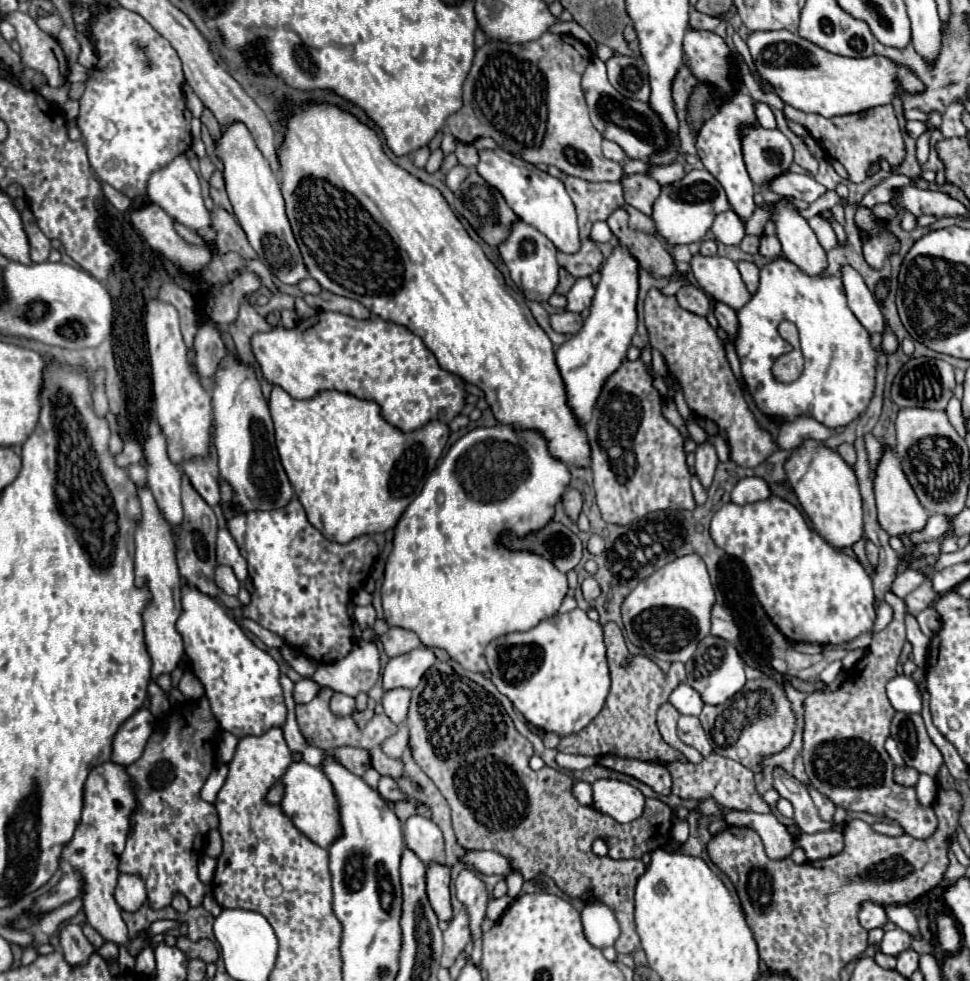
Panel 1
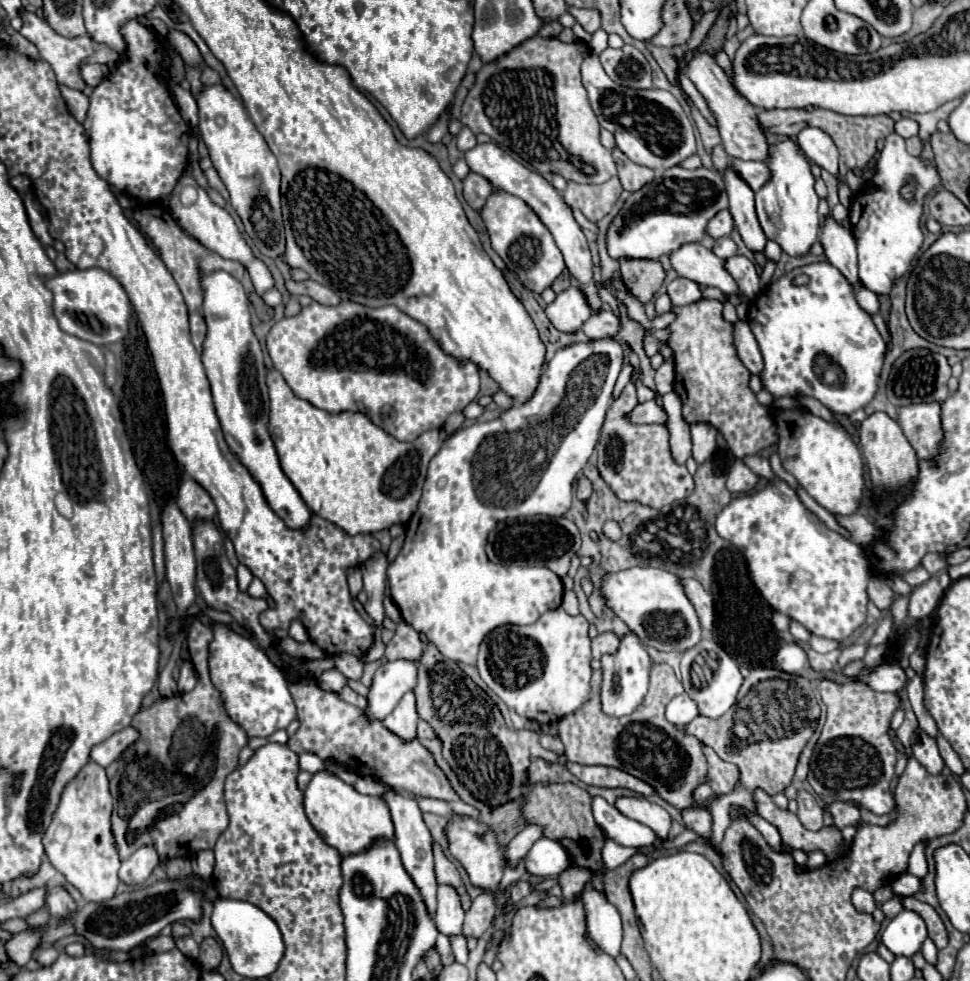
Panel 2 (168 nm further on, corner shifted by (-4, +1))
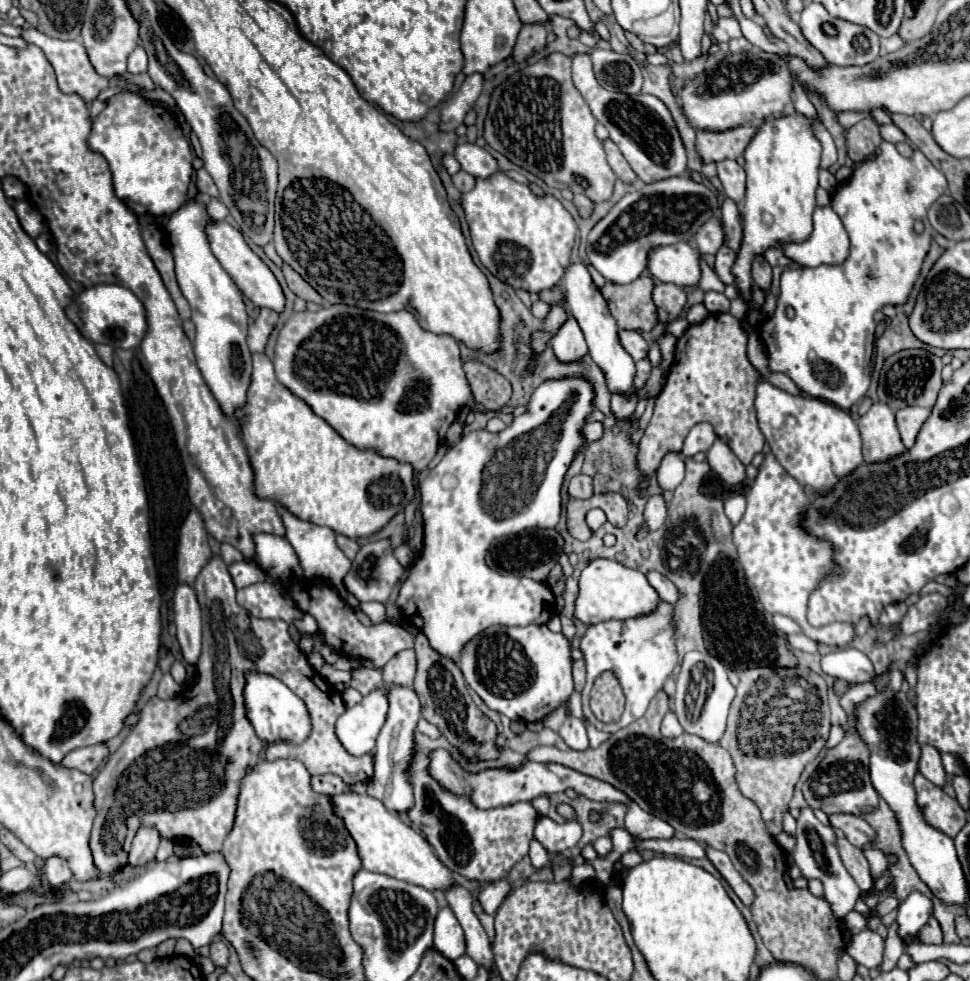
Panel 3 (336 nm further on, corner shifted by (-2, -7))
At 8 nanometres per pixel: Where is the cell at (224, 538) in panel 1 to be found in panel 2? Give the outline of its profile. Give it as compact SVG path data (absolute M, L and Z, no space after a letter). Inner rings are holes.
M254 579L246 591L250 597L258 597L258 599L268 599L268 591L264 587L264 583L260 579Z

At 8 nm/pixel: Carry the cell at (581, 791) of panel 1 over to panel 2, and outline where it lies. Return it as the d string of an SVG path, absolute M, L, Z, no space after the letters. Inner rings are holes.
M602 797L592 799L592 811L596 825L606 833L606 837L622 847L640 849L650 847L658 841L658 835L650 827L624 817L614 805L606 803Z

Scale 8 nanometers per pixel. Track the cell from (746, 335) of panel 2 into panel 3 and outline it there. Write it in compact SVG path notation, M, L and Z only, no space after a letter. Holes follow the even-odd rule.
M764 375L756 385L756 411L760 429L778 463L800 485L812 487L816 495L828 495L832 487L862 465L860 431L852 417L836 405L812 397L792 397L774 387Z

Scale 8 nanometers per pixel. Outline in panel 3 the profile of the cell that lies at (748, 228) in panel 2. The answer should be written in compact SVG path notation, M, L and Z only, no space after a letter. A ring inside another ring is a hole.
M758 257L758 259L752 261L752 279L762 291L766 291L772 283L772 267L768 265L768 261L764 257Z

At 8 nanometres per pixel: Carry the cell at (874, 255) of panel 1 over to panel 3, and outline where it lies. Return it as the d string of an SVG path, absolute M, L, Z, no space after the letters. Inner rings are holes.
M884 141L884 143L880 145L880 149L882 149L880 155L876 155L874 159L862 161L862 163L858 163L858 165L854 167L852 179L850 179L848 183L844 183L844 185L838 185L838 189L836 189L836 193L834 193L834 199L832 199L834 211L836 211L838 217L842 219L842 225L844 225L844 229L848 231L848 237L850 237L850 257L848 257L848 261L846 261L844 265L820 265L820 267L814 267L814 269L812 269L812 267L786 269L786 271L782 273L782 279L780 279L782 291L780 291L780 297L778 297L778 301L776 301L776 309L774 309L772 317L762 317L762 319L758 321L758 325L756 325L758 337L760 337L760 341L762 341L764 347L766 347L768 369L770 369L770 373L784 373L784 375L788 375L788 377L798 385L798 389L800 389L804 395L810 395L810 397L814 397L814 399L822 399L822 401L832 403L832 405L836 405L836 407L840 407L840 409L844 409L844 411L848 411L852 405L860 403L860 401L864 399L868 387L870 387L872 355L874 355L874 329L876 329L876 325L874 325L874 313L880 311L884 305L900 305L900 303L904 303L904 301L908 299L908 295L910 295L910 291L912 291L912 287L914 287L914 281L916 281L918 275L920 275L920 267L922 267L922 261L924 261L924 257L926 257L926 253L928 253L928 249L930 249L930 239L932 239L932 233L934 233L934 229L928 225L926 213L928 213L930 205L932 205L940 195L944 195L946 189L948 189L946 177L944 177L944 175L942 175L918 149L914 151L914 157L912 157L912 159L902 157L902 155L896 151L896 145L892 145L892 143L888 143L888 141ZM916 219L922 219L922 221L924 221L924 231L922 231L922 233L916 233L916 231L914 231L914 221L916 221ZM786 307L792 307L792 309L794 309L794 315L792 315L792 317L788 317Z

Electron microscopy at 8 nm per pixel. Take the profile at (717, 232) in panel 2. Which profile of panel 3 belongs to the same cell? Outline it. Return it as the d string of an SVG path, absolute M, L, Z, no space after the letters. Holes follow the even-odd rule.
M712 217L712 221L704 223L698 233L696 233L696 245L702 255L706 253L716 253L724 243L724 229L722 229L722 219Z

